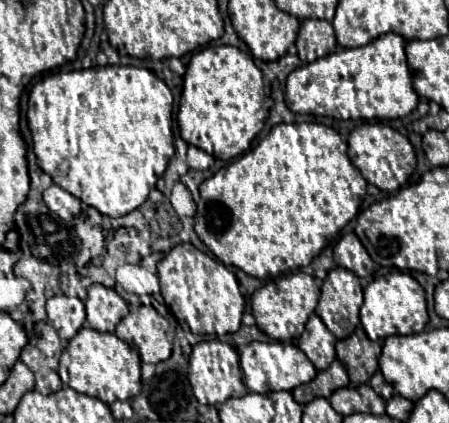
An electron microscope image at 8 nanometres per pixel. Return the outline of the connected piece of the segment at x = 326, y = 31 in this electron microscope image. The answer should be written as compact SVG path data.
M302 20L296 48L302 64L314 62L324 54L332 54L338 48L332 24L326 20Z

